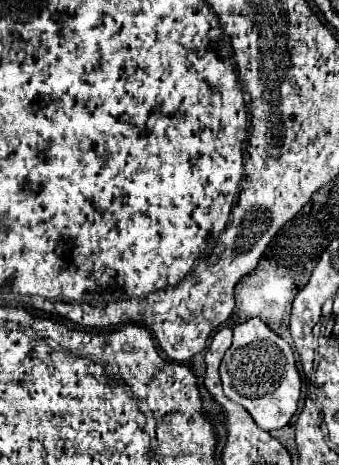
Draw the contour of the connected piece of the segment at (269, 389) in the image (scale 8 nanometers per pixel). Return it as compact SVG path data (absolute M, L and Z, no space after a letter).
M251 318L233 328L233 344L221 362L223 390L229 400L241 404L263 430L283 428L297 410L301 376L289 344L275 334L263 320Z

